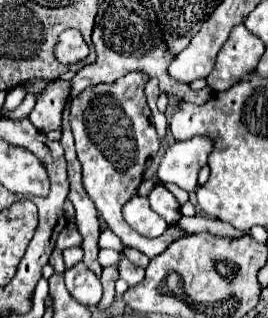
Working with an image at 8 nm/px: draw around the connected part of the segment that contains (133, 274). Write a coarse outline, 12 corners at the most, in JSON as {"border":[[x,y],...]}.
{"border":[[118,262],[120,278],[128,286],[144,280],[144,268],[128,262]]}

